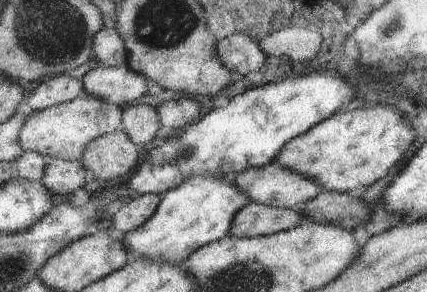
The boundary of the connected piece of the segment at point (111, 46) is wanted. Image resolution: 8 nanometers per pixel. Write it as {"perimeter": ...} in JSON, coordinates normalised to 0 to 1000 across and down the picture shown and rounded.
{"perimeter":[[[241,96],[220,127],[215,161],[222,199],[241,226],[293,226],[300,216],[300,168],[272,96]]]}

